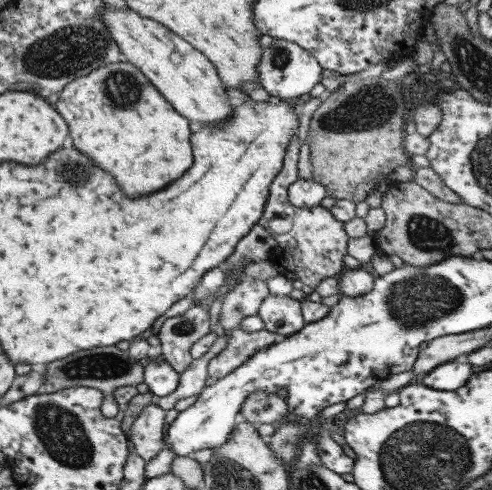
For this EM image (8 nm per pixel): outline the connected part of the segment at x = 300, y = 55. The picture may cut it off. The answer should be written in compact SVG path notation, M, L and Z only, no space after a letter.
M273 38L272 46L263 50L257 66L257 75L270 97L278 100L300 101L307 98L316 84L322 81L322 70L314 55L299 44Z

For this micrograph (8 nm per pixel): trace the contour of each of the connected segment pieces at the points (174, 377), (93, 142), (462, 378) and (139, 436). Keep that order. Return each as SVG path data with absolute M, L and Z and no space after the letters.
M163 355L150 357L144 365L143 382L156 397L168 396L176 390L179 383L179 372L172 369L172 365Z
M128 61L102 65L100 68L85 74L82 78L70 82L61 92L62 94L60 94L55 107L68 125L68 142L73 144L80 152L84 152L84 154L92 158L100 168L104 168L106 172L110 172L118 180L122 192L126 192L130 198L142 196L142 194L152 194L152 192L162 190L164 186L168 186L170 182L174 182L176 178L180 178L192 166L192 148L190 148L192 138L190 136L192 136L193 127L186 117L183 117L173 109L173 106L162 97L162 94L146 79L146 75L137 66L130 64Z
M456 359L430 371L422 378L422 384L438 390L454 390L464 385L472 373L470 363Z
M157 404L145 406L132 423L130 443L135 452L148 462L165 448L165 430L168 426L164 417L166 411Z

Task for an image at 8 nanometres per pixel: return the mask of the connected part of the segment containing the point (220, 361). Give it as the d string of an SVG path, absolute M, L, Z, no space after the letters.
M240 328L230 332L226 348L223 348L208 363L208 374L214 380L230 374L256 351L281 340L282 336L269 330L247 332Z

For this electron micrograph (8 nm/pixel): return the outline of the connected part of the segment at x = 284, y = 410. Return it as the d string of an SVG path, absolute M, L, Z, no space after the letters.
M257 390L241 404L241 412L248 422L257 426L261 423L277 426L288 414L289 408L286 401L277 394Z

